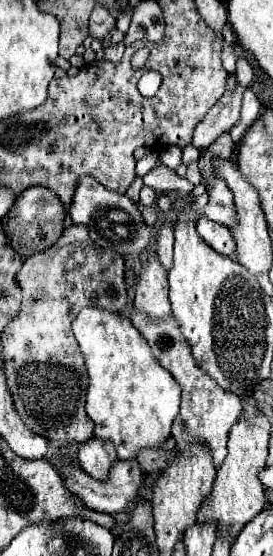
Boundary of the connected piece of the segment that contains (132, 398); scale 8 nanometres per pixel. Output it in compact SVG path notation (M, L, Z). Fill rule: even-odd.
M86 307L72 323L74 337L88 371L86 413L94 421L94 437L112 441L118 459L134 459L144 447L158 447L170 437L170 427L180 409L180 387L154 359L138 329L116 313Z

